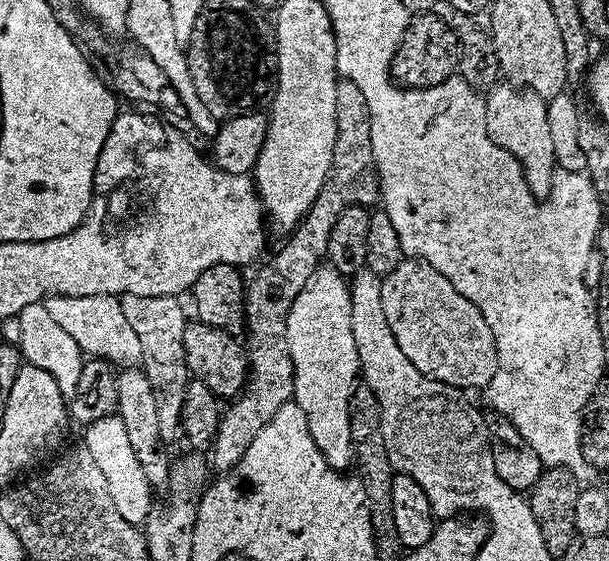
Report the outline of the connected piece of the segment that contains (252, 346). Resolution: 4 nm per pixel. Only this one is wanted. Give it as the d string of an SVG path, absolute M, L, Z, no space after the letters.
M340 77L337 81L337 136L333 140L333 160L327 173L327 179L319 199L312 204L303 221L286 235L287 243L260 268L255 274L255 279L248 281L243 296L243 322L247 326L247 342L245 338L245 353L249 363L247 381L243 383L243 389L234 395L235 403L222 411L219 427L215 433L215 440L210 447L209 466L212 471L230 472L232 468L245 456L245 452L251 449L251 444L257 432L277 416L277 408L281 408L295 396L295 369L293 368L293 356L289 352L289 340L287 339L287 321L289 320L289 308L293 308L293 300L297 300L299 293L309 284L314 276L315 269L324 261L327 252L329 232L337 220L339 212L347 206L374 207L380 201L379 169L375 167L373 156L373 136L371 135L371 117L369 116L369 104L365 100L361 88L353 84L353 80Z

